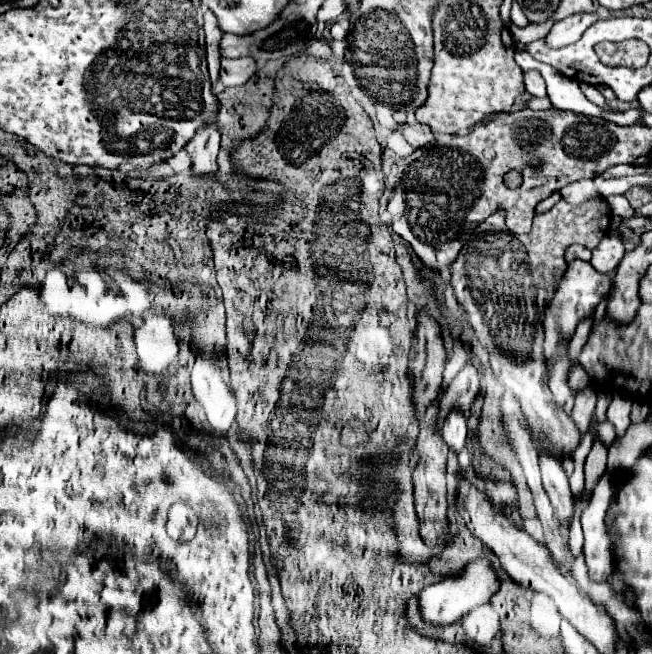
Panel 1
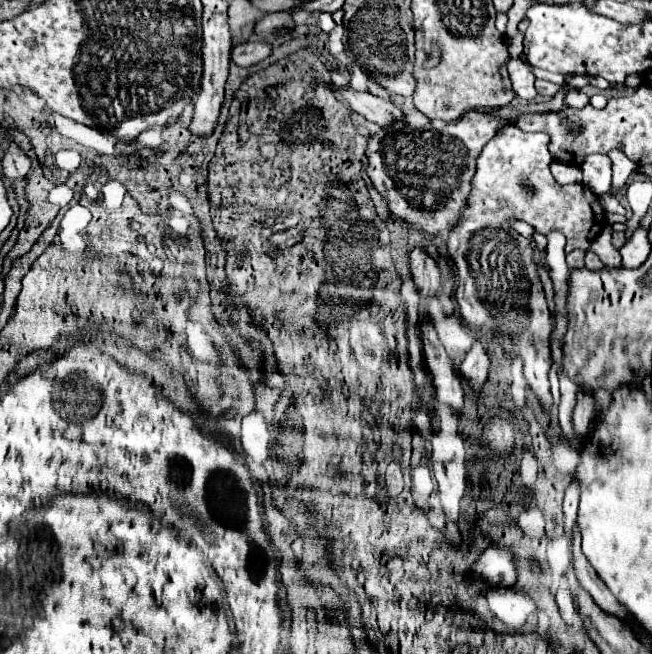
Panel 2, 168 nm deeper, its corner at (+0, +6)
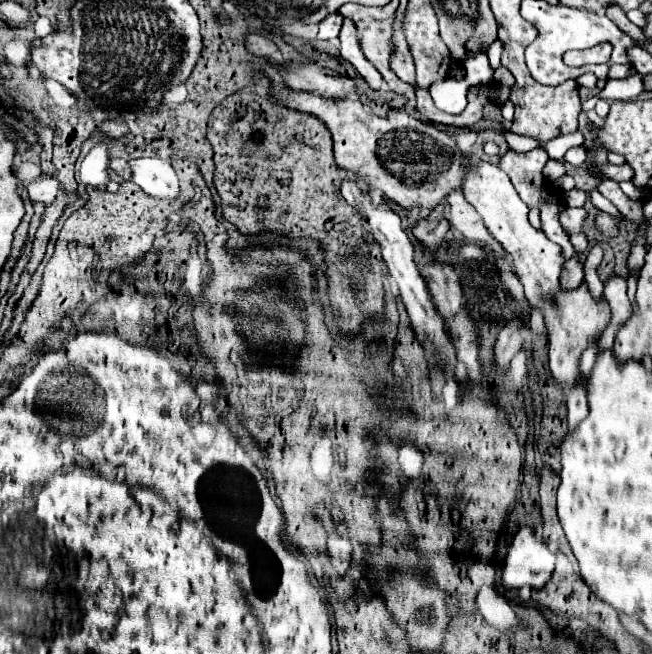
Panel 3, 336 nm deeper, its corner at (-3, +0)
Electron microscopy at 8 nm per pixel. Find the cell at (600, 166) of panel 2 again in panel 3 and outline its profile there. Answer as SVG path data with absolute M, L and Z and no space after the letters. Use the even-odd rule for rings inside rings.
M579 146L567 150L565 156L563 156L563 160L569 162L569 164L573 164L573 166L583 166L583 164L585 164L585 158L587 158L587 154L585 154L585 150L579 148Z

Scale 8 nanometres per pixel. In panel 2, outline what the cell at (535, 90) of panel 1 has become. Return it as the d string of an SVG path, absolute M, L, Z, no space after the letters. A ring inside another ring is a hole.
M512 58L510 66L508 66L508 74L512 80L512 88L516 92L516 96L524 98L524 100L532 100L538 92L534 88L536 76L532 74L530 66L522 60L522 58Z

